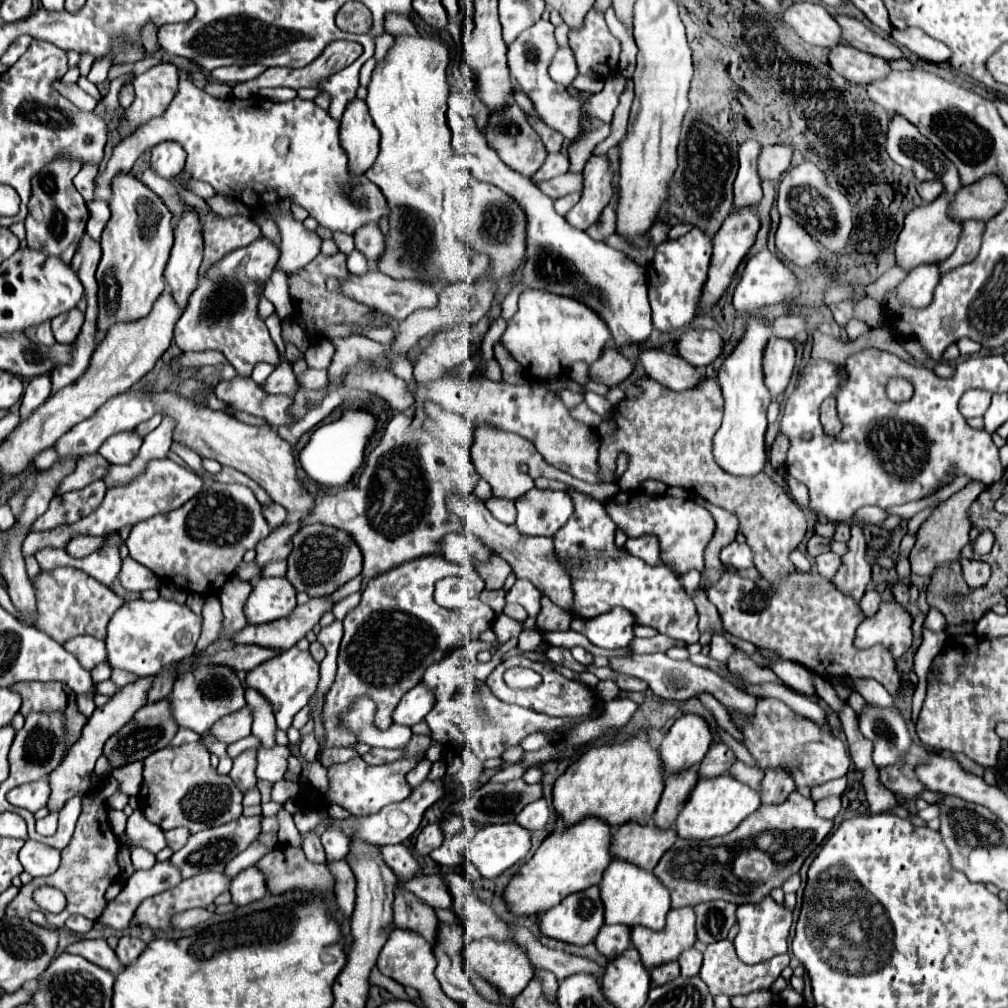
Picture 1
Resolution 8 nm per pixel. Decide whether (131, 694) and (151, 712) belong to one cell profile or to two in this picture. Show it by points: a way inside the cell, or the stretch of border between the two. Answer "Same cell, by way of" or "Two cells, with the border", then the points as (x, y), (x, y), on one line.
Two cells, with the border (103, 754), (106, 741), (115, 732), (118, 732), (119, 728), (126, 725), (134, 716), (134, 713), (147, 702)

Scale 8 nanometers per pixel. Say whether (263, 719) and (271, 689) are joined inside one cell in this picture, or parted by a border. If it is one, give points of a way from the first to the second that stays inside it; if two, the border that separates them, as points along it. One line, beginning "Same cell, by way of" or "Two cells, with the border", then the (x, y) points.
Two cells, with the border (246, 687), (255, 689), (259, 694), (262, 694), (267, 704), (271, 705), (271, 712), (274, 712), (277, 729)

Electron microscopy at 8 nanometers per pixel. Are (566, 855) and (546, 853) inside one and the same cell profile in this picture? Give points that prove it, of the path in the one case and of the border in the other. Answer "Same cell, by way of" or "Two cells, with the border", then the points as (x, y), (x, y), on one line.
Same cell, by way of (556, 855)

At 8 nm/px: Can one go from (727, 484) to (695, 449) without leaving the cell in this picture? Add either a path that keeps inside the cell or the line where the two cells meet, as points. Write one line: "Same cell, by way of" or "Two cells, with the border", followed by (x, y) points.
Same cell, by way of (710, 464)

